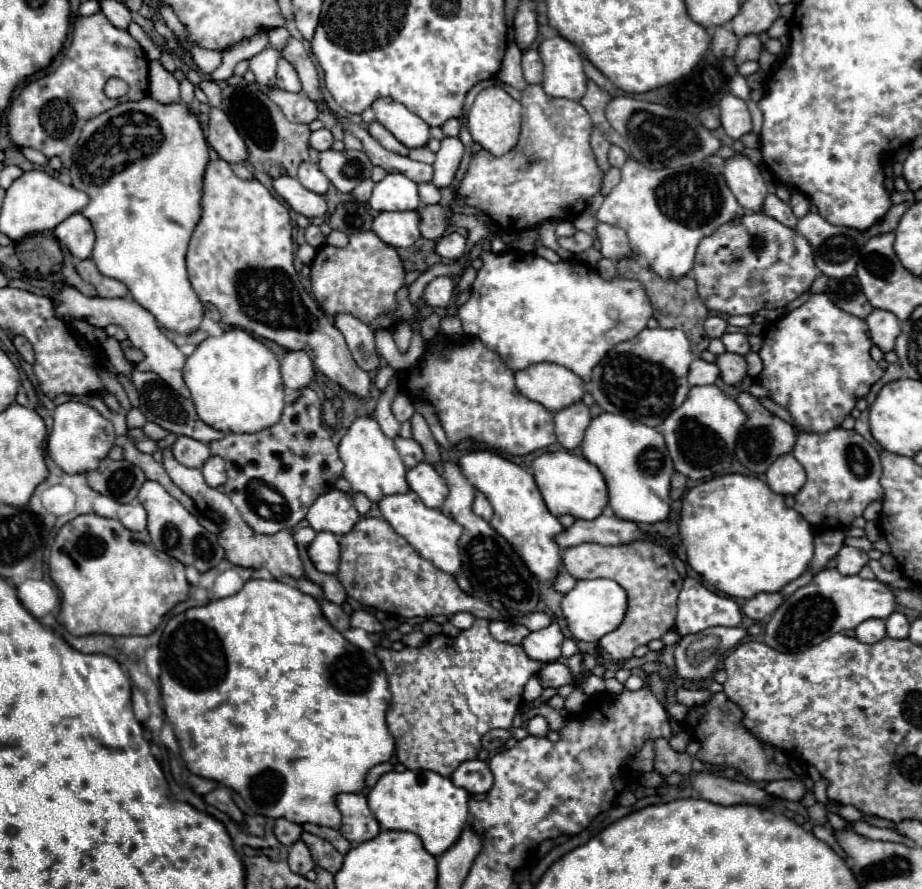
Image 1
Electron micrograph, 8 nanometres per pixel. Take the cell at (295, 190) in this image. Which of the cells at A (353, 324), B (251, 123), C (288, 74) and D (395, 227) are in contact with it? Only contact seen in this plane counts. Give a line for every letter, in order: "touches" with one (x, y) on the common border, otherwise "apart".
A: apart
B: touches (284, 175)
C: apart
D: apart

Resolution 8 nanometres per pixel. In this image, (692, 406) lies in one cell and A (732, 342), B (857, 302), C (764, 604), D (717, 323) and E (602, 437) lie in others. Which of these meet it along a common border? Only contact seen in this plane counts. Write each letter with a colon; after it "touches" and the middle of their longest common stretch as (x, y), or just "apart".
A: apart
B: apart
C: apart
D: apart
E: touches (667, 448)

